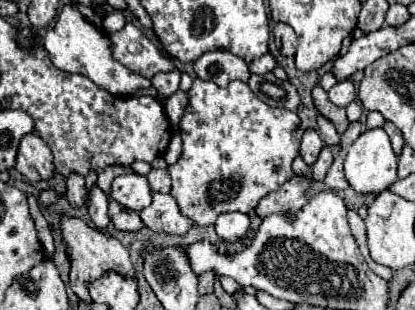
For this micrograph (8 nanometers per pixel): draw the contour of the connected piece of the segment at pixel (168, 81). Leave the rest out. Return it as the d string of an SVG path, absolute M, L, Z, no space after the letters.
M170 71L170 73L156 73L152 77L152 85L158 89L162 97L170 97L172 93L178 91L180 85L180 71Z

